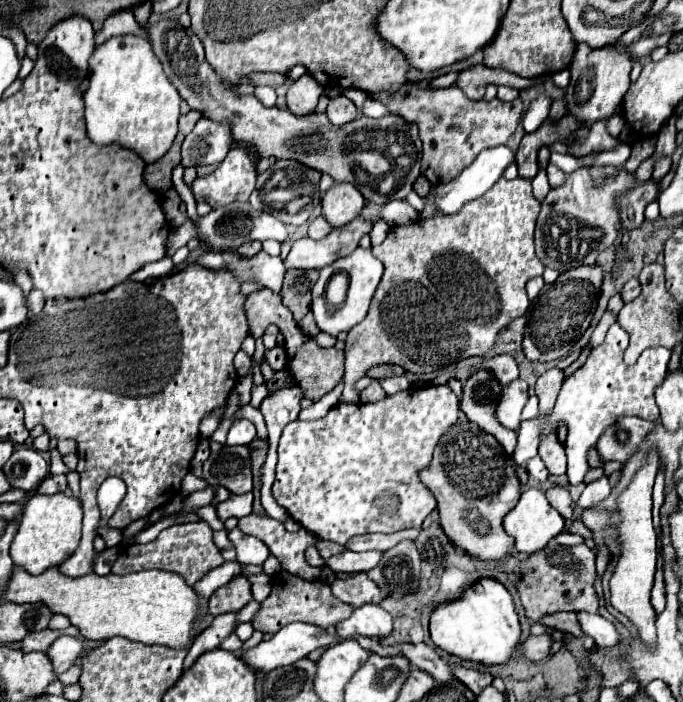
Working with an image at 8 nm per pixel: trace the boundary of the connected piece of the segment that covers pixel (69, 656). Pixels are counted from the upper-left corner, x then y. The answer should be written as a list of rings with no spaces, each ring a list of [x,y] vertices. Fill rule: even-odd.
[[[64,636],[56,642],[52,642],[52,646],[46,650],[46,656],[50,658],[50,662],[54,664],[56,674],[66,672],[82,654],[86,652],[82,640],[72,638],[72,636]]]

